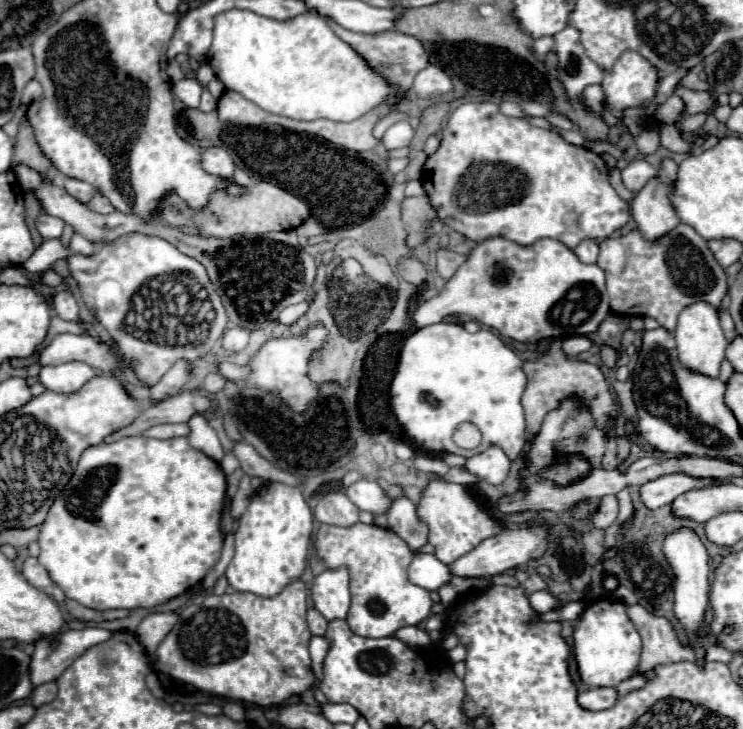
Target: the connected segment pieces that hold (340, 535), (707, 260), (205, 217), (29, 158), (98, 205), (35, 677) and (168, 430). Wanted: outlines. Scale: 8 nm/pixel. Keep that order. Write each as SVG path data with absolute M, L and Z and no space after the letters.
M357 522L353 526L321 524L317 530L317 552L327 568L347 566L351 572L351 610L349 628L365 638L393 636L403 626L415 626L431 616L431 596L425 588L409 582L407 568L413 550L389 528Z
M683 222L657 242L649 242L641 238L639 230L631 230L625 236L603 240L599 248L601 254L597 266L603 268L607 276L607 292L615 314L651 316L663 328L673 332L677 316L685 306L705 300L719 308L721 298L727 292L725 268L711 256L705 238Z
M257 182L255 186L249 186L247 194L241 198L233 198L223 192L213 194L209 206L201 214L193 214L177 196L169 196L161 202L159 216L169 226L197 228L209 236L213 234L217 238L233 238L237 234L249 234L249 232L265 234L265 232L275 232L275 230L291 230L307 220L309 206L301 198L289 194L287 190L271 182Z
M23 118L21 126L19 126L13 164L25 164L25 166L41 172L43 178L55 178L57 176L57 170L53 168L49 158L45 158L45 154L41 154L41 148L37 146L37 140L33 138L33 128L29 126L27 118Z
M95 192L95 196L93 196L93 200L87 204L91 210L95 210L95 212L101 212L101 214L109 214L109 212L113 212L115 208L109 204L109 200L105 198L105 196L101 196L101 194L97 194Z
M83 628L63 632L59 636L57 648L51 646L49 640L39 640L29 664L29 680L33 688L45 682L55 682L87 648L105 642L107 638L111 638L109 630Z
M157 424L149 430L145 430L145 436L149 438L173 438L173 436L187 436L189 428L187 424Z

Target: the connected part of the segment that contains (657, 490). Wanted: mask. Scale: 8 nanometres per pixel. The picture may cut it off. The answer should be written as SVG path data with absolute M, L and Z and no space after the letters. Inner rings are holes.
M665 474L661 478L655 478L651 482L645 482L639 488L639 496L645 508L657 510L665 504L671 504L679 494L691 490L709 486L707 478L691 478L687 474Z

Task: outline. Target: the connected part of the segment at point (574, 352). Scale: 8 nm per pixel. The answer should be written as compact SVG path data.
M585 336L567 338L567 340L563 340L563 344L561 344L561 348L563 348L563 352L565 352L567 356L579 356L581 352L589 350L589 346L591 346L591 340L585 338Z

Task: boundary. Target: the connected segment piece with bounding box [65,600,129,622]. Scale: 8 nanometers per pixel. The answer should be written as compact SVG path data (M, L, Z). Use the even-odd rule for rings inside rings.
M65 600L65 610L83 622L105 622L105 620L115 620L115 618L125 618L129 614L129 610L93 610L93 608L85 608L79 602L73 600Z

